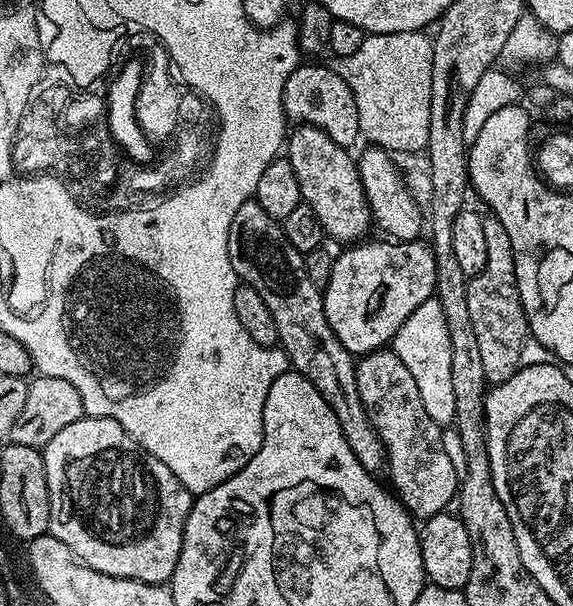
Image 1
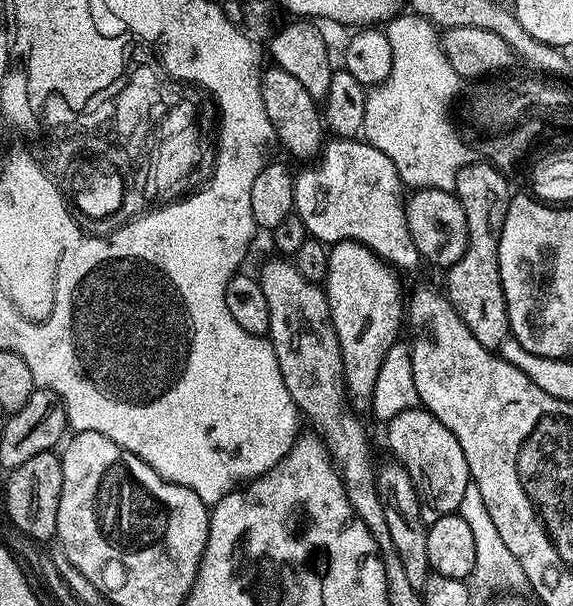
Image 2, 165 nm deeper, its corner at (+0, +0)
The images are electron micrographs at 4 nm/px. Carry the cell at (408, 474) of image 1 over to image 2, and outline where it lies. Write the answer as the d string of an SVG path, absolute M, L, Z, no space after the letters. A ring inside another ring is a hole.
M423 407L408 408L394 419L387 421L388 444L397 461L403 464L414 482L423 511L436 516L447 516L455 513L463 505L464 495L470 483L466 454L458 446L458 438L434 418Z

